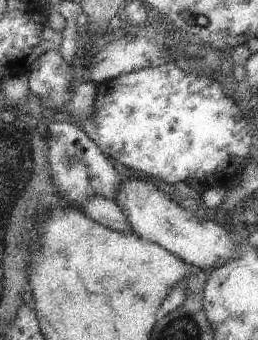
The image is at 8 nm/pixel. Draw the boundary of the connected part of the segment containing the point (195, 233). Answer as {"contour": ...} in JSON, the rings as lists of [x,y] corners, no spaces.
{"contour":[[[125,177],[116,204],[128,218],[132,233],[182,258],[192,269],[213,270],[224,266],[230,258],[234,260],[238,256],[236,242],[229,233],[231,227],[225,229],[220,223],[203,221],[185,205],[172,200],[166,192],[154,186],[149,179]]]}

